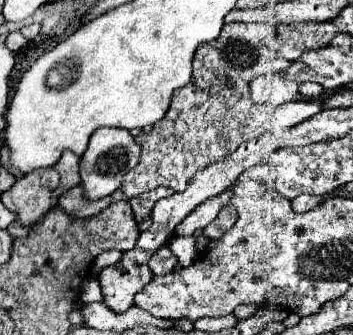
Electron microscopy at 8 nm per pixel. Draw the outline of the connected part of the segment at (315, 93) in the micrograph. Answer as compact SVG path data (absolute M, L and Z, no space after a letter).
M304 82L304 86L300 86L300 94L306 98L320 98L324 94L324 88L316 82Z

